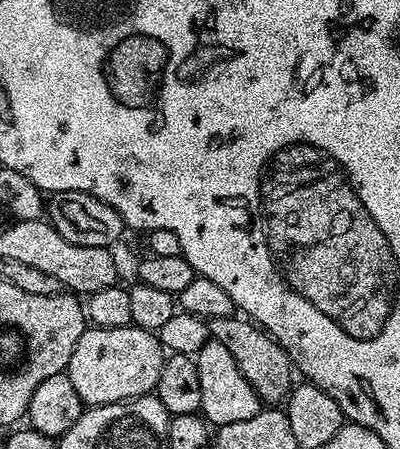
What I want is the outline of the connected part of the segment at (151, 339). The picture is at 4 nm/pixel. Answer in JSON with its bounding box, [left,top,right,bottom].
[67,325,166,407]

